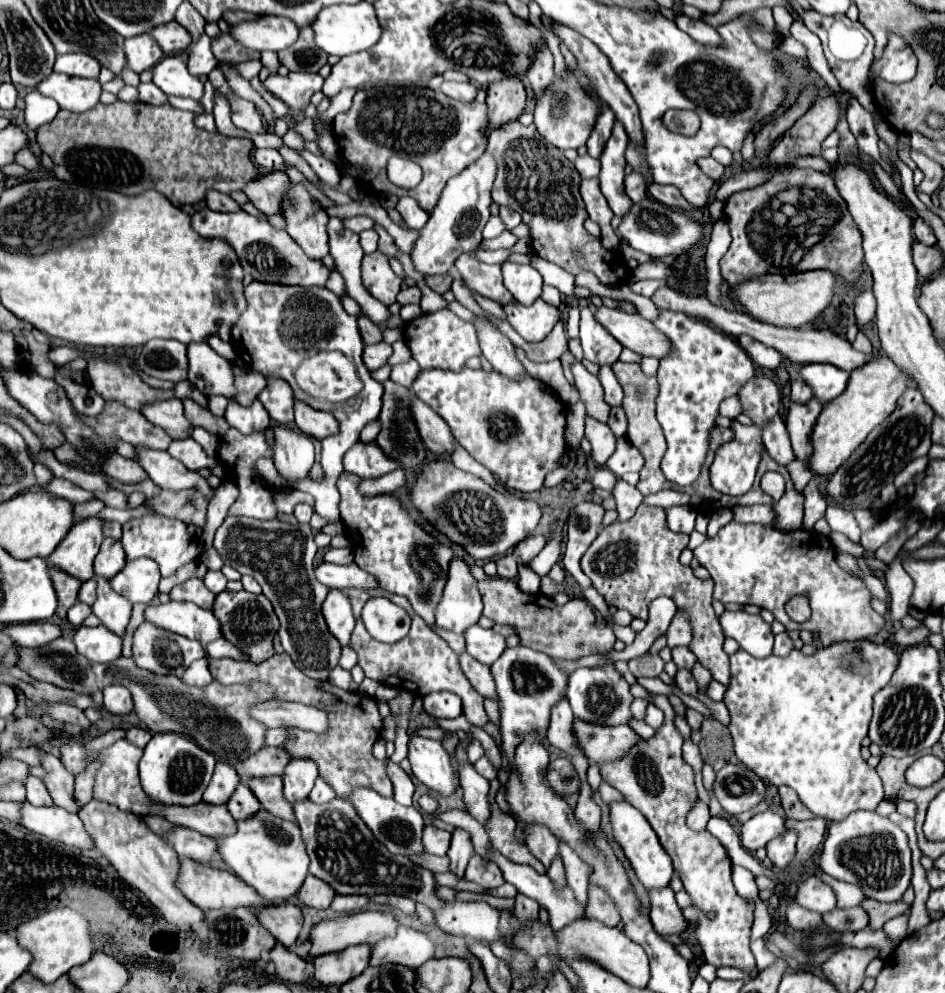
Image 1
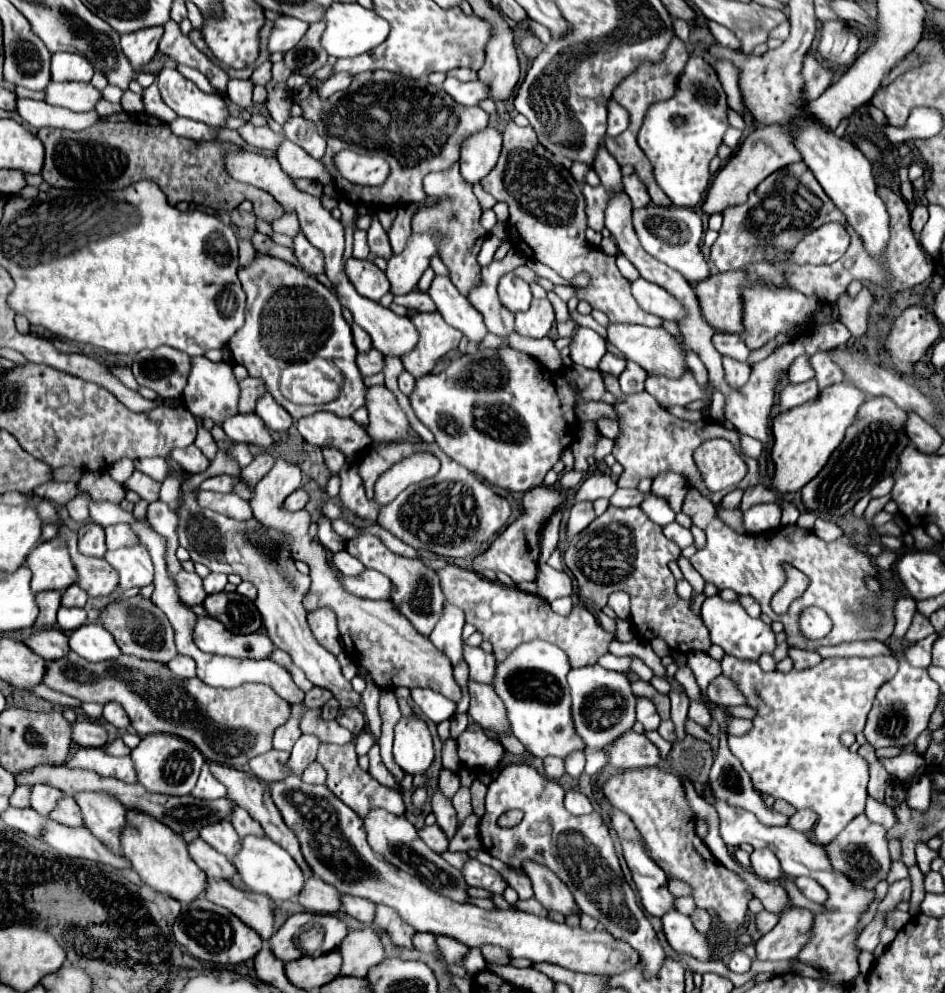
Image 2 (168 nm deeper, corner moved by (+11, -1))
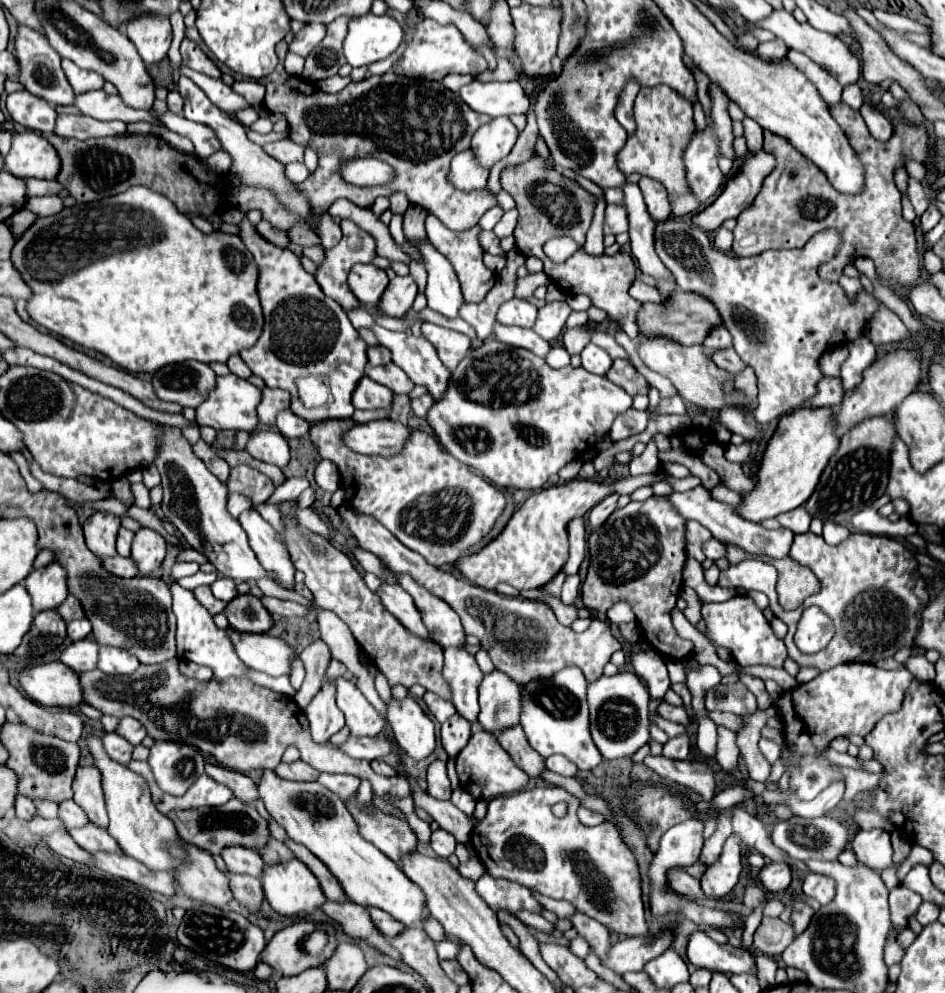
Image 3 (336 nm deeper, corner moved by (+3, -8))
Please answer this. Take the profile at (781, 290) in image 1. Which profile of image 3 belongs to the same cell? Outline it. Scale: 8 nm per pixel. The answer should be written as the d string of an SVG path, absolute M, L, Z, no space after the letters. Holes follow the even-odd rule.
M679 290L677 296L673 296L673 304L661 304L653 308L653 304L643 304L641 308L641 336L669 336L671 340L677 340L681 344L703 344L703 340L709 336L709 332L717 326L723 326L723 318L717 312L717 306L707 300L701 294L695 292L683 292Z

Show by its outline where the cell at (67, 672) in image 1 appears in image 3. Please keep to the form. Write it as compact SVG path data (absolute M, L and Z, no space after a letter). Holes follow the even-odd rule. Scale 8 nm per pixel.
M177 660L149 666L141 664L131 676L109 676L101 670L79 672L79 680L83 700L93 708L117 718L133 716L147 728L147 736L153 740L171 740L195 746L201 752L211 754L219 766L229 770L243 774L251 770L273 770L281 762L285 748L295 744L301 752L301 760L319 772L367 778L377 796L389 794L393 802L411 794L403 776L377 776L371 770L369 760L353 760L331 742L313 744L309 740L309 722L305 720L303 710L297 708L295 700L281 698L269 688L245 684L245 680L199 682L183 676L177 668Z

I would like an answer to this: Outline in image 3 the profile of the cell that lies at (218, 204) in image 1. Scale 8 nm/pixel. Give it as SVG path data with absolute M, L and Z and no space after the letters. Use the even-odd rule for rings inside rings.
M261 220L261 222L255 226L255 230L257 230L267 242L271 242L271 244L275 244L275 246L287 248L287 244L289 244L289 238L285 236L285 230L273 228L267 220Z

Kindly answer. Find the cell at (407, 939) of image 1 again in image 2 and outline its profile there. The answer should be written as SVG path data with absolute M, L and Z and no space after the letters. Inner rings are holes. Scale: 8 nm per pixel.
M371 927L351 931L337 951L343 957L339 975L349 977L365 977L369 967L385 959L385 949L379 941L379 935Z

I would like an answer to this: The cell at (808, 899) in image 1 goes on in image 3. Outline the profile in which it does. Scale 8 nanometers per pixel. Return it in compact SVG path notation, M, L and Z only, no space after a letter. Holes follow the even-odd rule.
M807 874L803 880L803 892L811 898L815 898L819 904L829 904L835 896L835 884L827 876Z

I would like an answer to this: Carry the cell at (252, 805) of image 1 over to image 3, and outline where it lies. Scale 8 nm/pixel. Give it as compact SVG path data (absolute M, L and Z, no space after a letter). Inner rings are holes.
M273 836L269 838L267 846L263 846L263 848L257 850L257 854L263 856L263 862L265 862L265 864L273 864L273 862L283 862L283 860L295 858L295 856L291 854L291 850L289 850L283 842L275 840Z

